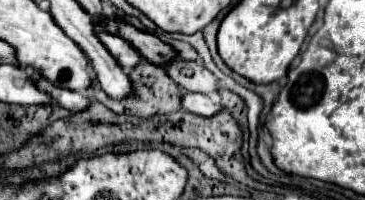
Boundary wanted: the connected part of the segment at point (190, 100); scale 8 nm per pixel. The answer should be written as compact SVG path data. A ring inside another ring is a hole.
M184 91L182 107L196 115L214 115L220 111L220 105L214 103L210 97L204 97L202 93L188 93L188 91Z

